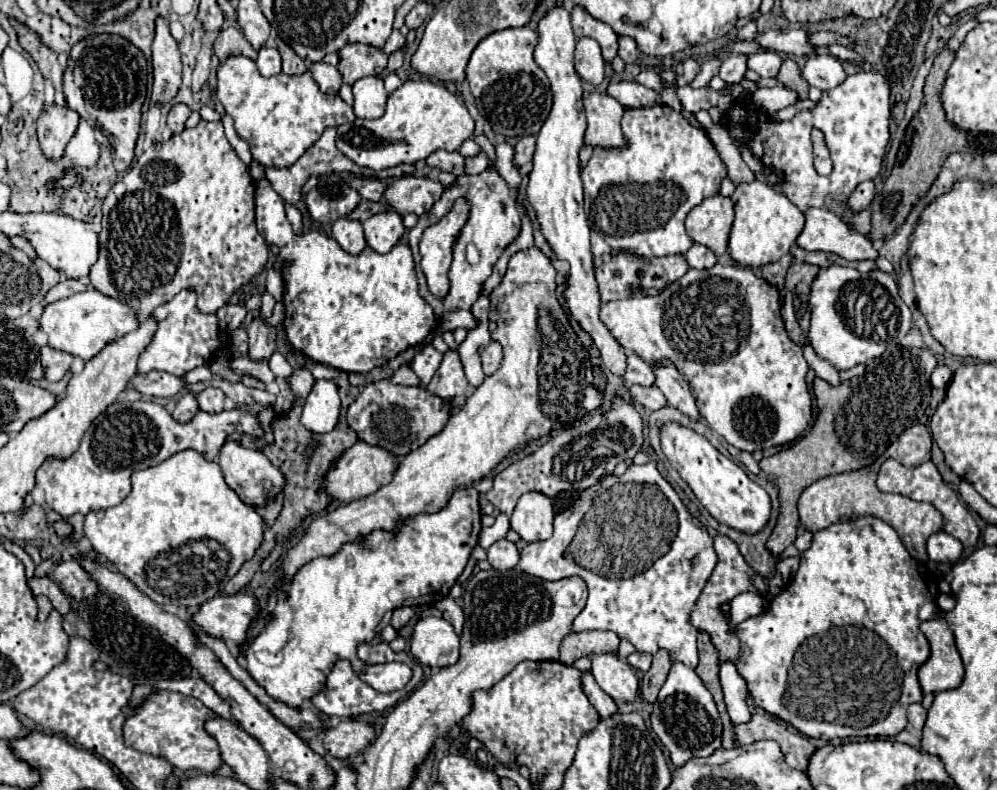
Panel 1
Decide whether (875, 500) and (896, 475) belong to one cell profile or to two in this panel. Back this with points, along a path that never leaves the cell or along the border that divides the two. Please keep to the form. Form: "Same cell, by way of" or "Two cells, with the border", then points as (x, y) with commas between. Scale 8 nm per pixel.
Two cells, with the border (876, 470), (876, 486), (882, 492), (901, 494), (916, 502), (932, 504), (942, 514), (944, 519), (943, 531)

